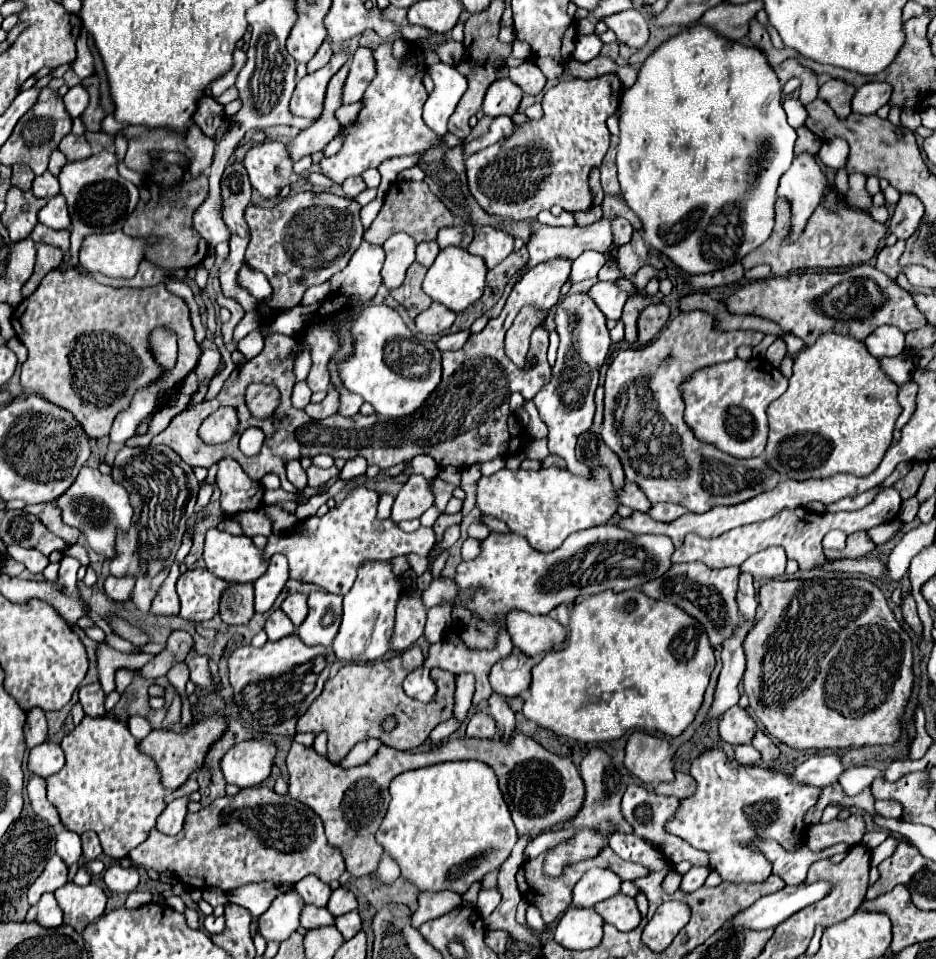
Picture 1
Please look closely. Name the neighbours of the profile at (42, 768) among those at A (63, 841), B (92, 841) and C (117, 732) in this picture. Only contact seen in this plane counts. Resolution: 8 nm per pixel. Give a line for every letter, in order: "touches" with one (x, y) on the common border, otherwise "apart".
A: apart
B: apart
C: touches (63, 764)

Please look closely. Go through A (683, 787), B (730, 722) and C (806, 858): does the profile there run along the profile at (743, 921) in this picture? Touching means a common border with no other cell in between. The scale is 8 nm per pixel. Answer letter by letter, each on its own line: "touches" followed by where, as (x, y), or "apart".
A: apart
B: apart
C: touches (795, 885)

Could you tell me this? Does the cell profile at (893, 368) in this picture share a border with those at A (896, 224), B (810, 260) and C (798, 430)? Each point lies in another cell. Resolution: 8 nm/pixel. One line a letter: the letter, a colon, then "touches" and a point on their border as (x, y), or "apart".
A: apart
B: apart
C: touches (887, 374)

